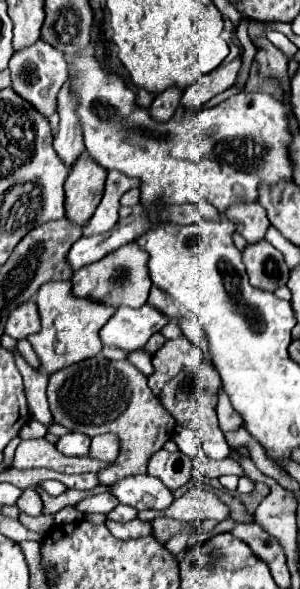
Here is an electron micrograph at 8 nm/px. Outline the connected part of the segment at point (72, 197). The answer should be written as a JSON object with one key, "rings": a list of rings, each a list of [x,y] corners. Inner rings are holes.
{"rings":[[[83,154],[75,160],[65,182],[65,212],[71,222],[83,226],[93,216],[105,190],[105,178],[107,170],[91,156]]]}

